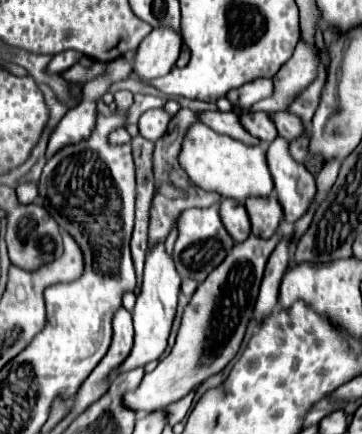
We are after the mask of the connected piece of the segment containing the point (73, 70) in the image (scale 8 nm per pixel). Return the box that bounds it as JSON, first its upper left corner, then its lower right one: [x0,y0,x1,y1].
[61,62,105,84]

